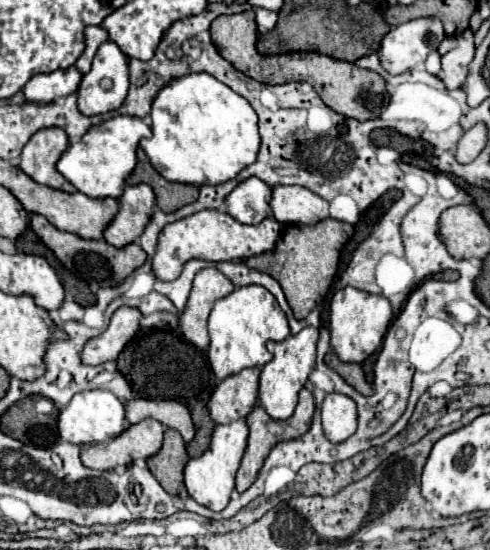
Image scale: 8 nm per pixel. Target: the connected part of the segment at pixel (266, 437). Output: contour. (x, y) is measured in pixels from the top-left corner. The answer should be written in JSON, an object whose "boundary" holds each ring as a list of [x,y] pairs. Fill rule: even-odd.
{"boundary":[[[302,389],[300,391],[300,401],[298,401],[298,407],[294,411],[294,415],[288,419],[288,421],[276,421],[272,419],[266,409],[262,409],[260,405],[256,405],[252,409],[252,413],[246,417],[246,423],[250,427],[250,437],[248,437],[248,447],[246,447],[246,453],[244,453],[244,459],[242,459],[242,465],[238,469],[238,475],[236,475],[236,491],[238,493],[244,493],[258,477],[266,457],[270,455],[270,449],[274,449],[274,445],[278,445],[278,441],[292,441],[292,439],[298,439],[302,437],[304,433],[308,433],[310,425],[312,425],[312,415],[314,415],[314,395],[310,393],[310,389]]]}

